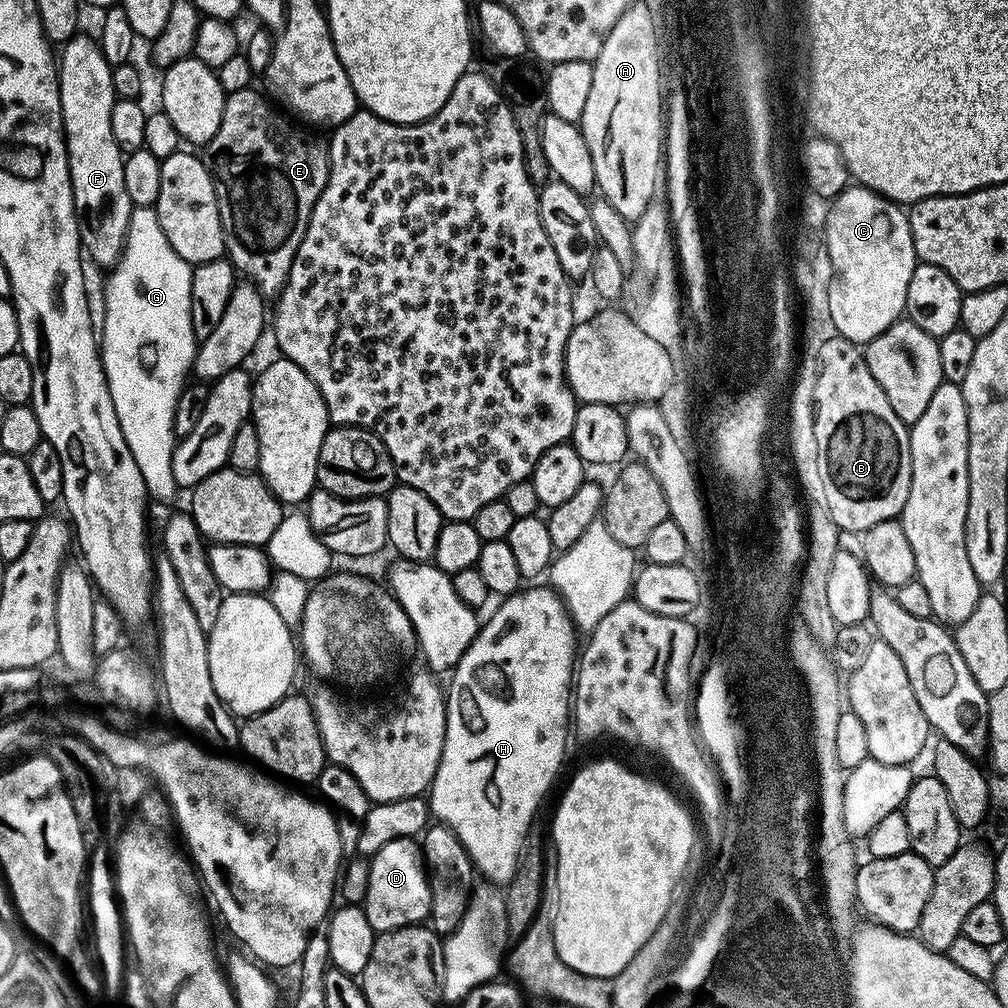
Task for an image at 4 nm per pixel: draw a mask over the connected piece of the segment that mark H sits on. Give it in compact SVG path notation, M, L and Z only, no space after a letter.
M528 586L519 592L513 592L511 596L503 597L499 601L500 609L493 614L489 620L485 619L480 625L480 632L474 638L474 642L466 650L466 654L462 654L462 658L456 663L456 667L452 669L450 673L450 679L452 679L452 685L447 685L446 688L446 707L448 710L448 717L446 718L446 734L444 735L444 749L442 750L442 758L438 762L438 770L434 774L432 779L432 787L427 793L426 799L431 812L431 815L435 817L439 823L446 825L450 830L454 830L454 834L458 834L458 838L462 842L462 846L466 846L466 850L470 854L475 871L480 872L485 881L489 881L497 886L507 885L508 881L512 879L512 875L516 873L516 866L522 859L522 853L525 851L526 845L524 845L524 839L528 836L528 827L532 824L532 819L536 816L536 811L540 808L540 803L544 800L544 795L552 788L552 783L556 780L556 775L560 772L560 767L564 764L564 751L568 748L568 732L570 736L570 717L574 712L574 669L578 664L578 644L576 648L576 635L578 635L578 629L572 622L572 617L568 615L568 608L564 604L564 601L560 599L560 595L556 593L551 587L545 586L545 588L532 588L536 586Z

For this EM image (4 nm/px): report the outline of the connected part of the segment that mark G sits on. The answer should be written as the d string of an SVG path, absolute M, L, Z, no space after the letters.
M133 207L124 252L116 267L107 273L100 359L104 361L110 398L114 398L118 426L122 426L126 446L130 446L130 454L134 454L134 462L138 462L138 470L142 470L146 490L153 501L172 500L178 493L172 465L172 452L178 443L174 430L174 410L186 387L192 370L192 359L195 358L198 347L194 326L190 322L192 270L193 265L178 258L178 254L174 254L174 246L166 242L166 234L162 234L155 207Z

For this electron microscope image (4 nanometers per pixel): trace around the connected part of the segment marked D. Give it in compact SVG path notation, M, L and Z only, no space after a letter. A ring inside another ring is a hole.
M415 839L395 840L370 857L369 888L362 907L373 932L392 932L396 928L427 921L431 897L428 873Z

